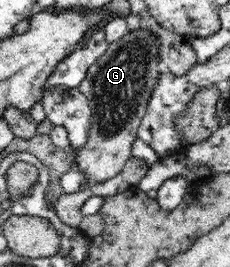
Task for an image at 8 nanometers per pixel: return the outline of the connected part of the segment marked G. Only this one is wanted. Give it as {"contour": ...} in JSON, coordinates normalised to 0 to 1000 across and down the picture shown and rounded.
{"contour":[[[613,97],[478,157],[457,202],[378,258],[374,296],[339,333],[378,363],[396,401],[396,464],[383,472],[378,524],[317,558],[330,610],[313,603],[313,622],[383,682],[457,685],[509,659],[574,588],[578,524],[600,513],[596,487],[639,419],[643,367],[709,258],[691,221],[691,146]]]}

